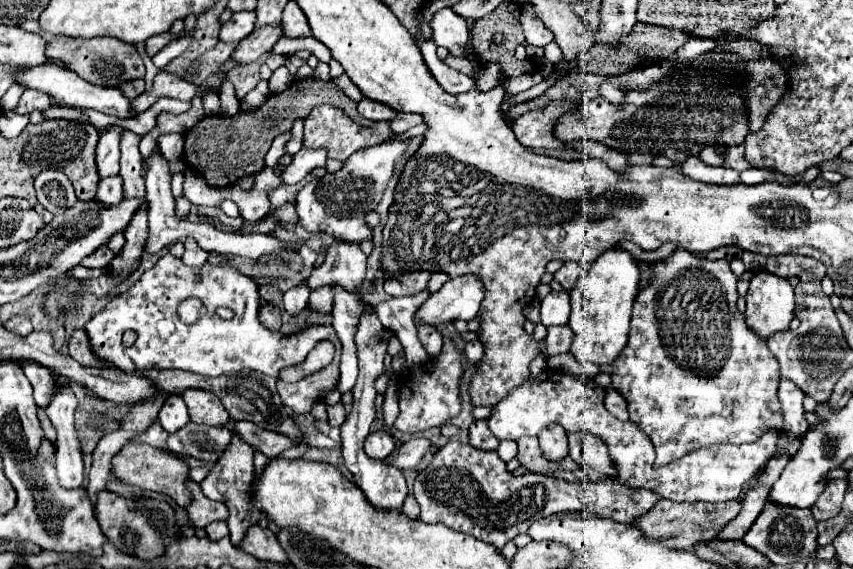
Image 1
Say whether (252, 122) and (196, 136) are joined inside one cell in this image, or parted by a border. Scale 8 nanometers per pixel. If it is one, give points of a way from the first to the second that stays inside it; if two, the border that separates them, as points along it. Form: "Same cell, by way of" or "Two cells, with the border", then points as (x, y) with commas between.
Same cell, by way of (223, 135)

